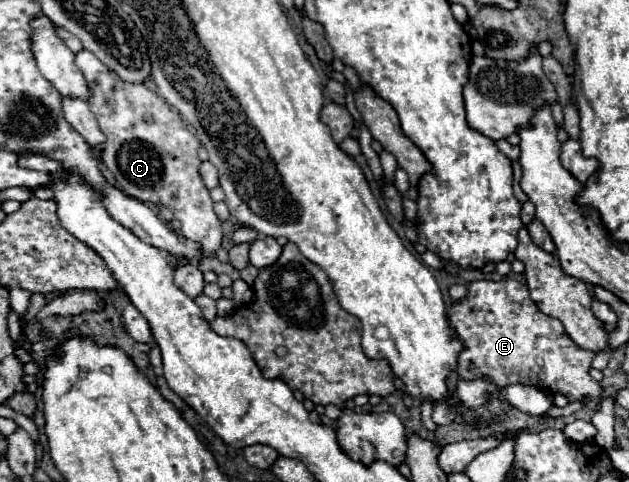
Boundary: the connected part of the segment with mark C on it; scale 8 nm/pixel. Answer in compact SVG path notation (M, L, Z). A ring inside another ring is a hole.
M81 50L79 54L75 54L75 64L83 72L85 82L91 90L91 96L87 102L91 106L91 112L97 118L99 130L105 136L105 148L99 150L99 158L107 166L107 170L115 176L121 190L127 196L137 198L141 202L151 202L151 204L169 208L175 214L175 218L181 222L181 234L193 242L201 242L201 250L205 254L213 254L221 246L221 238L223 238L221 220L217 218L209 190L205 188L199 176L201 160L197 156L197 150L201 142L195 138L195 132L191 130L191 126L183 122L179 112L171 108L161 96L157 96L157 92L153 92L147 84L123 82L113 70L109 70L103 62L99 62L99 58L95 58L89 50Z

